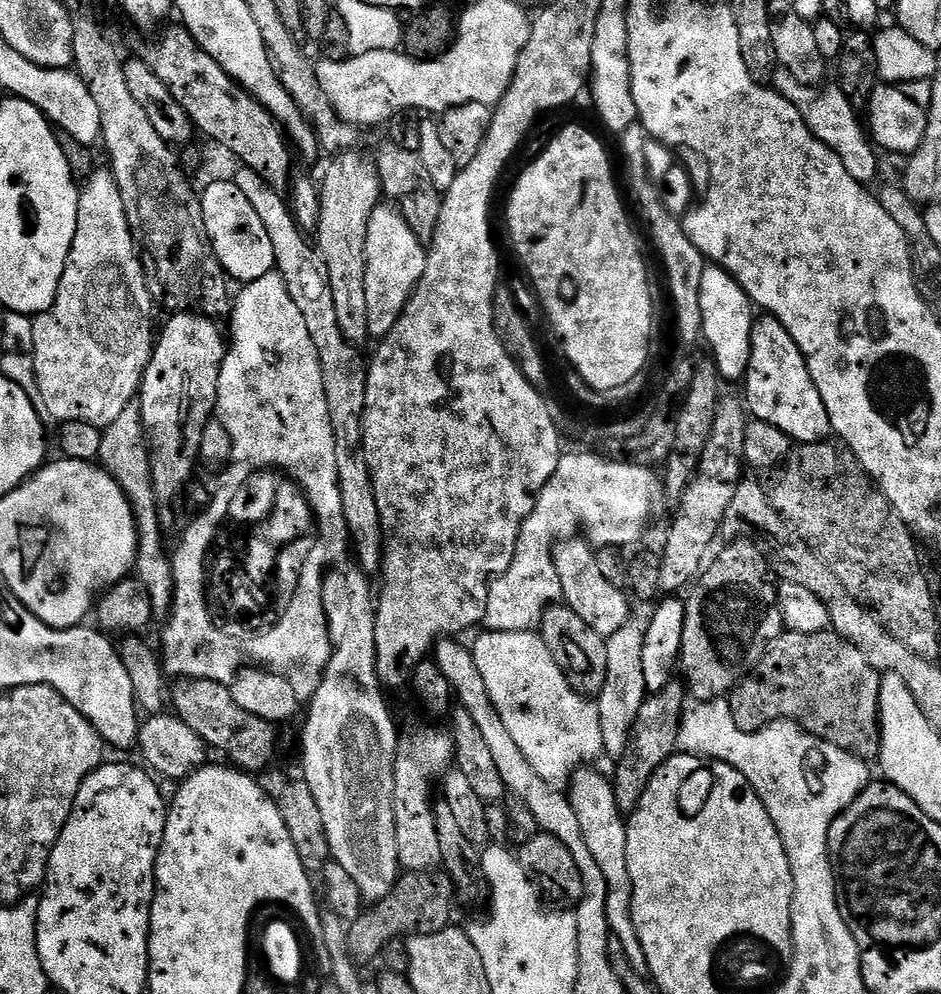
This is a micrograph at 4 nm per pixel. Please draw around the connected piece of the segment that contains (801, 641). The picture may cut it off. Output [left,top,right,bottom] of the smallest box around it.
[727,630,882,762]

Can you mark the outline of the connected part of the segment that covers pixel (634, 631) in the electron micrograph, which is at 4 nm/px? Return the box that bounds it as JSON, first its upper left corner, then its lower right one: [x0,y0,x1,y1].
[595,615,649,758]

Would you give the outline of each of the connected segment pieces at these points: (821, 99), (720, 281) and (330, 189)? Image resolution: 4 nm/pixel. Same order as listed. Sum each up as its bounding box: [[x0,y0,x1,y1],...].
[[771,67,877,186],[700,263,754,381],[314,150,382,346]]

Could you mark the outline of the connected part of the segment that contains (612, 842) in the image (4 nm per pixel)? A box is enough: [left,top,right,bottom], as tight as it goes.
[566,766,648,977]

